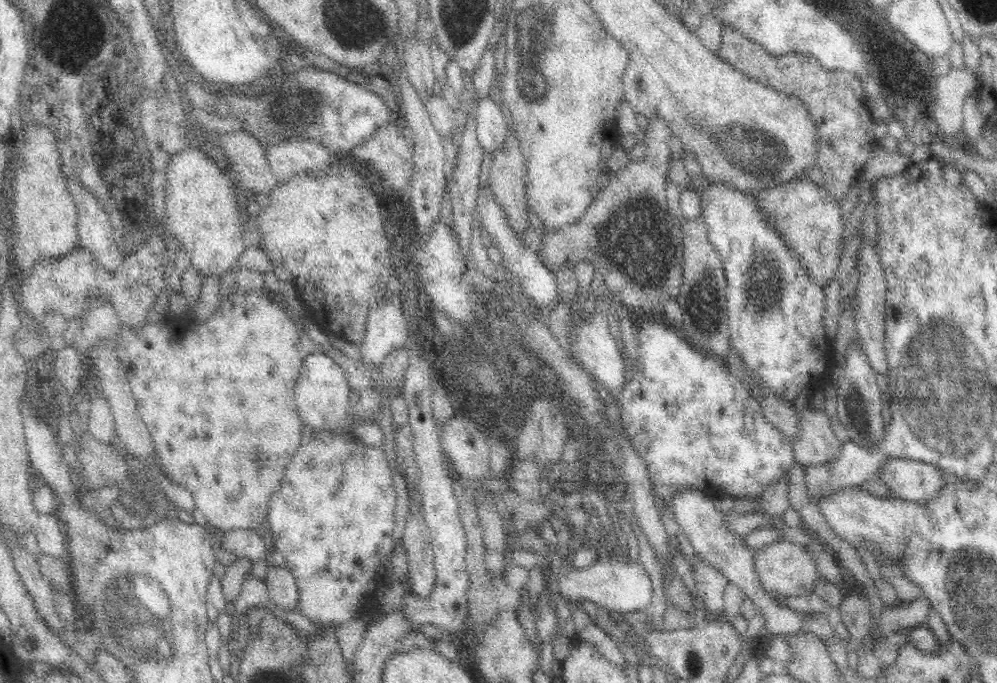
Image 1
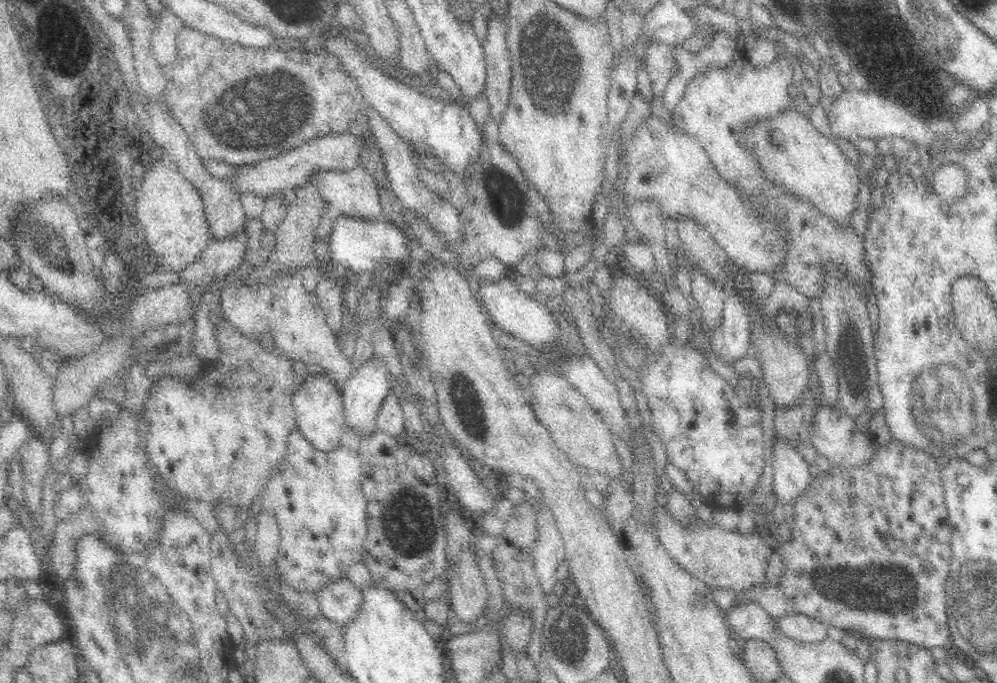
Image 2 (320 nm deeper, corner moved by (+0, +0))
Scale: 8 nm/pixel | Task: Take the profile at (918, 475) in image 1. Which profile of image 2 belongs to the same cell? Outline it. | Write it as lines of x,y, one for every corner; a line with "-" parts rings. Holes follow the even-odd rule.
822,407
814,422
811,423
809,433
810,444
818,454
826,456
830,463
840,466
864,466
876,450
876,445
871,442
871,435
867,430
859,430
855,420
836,407

